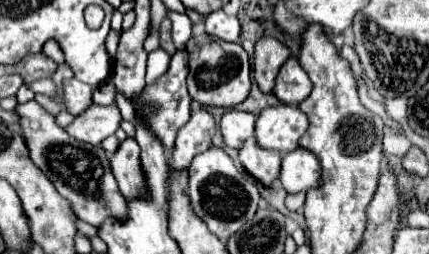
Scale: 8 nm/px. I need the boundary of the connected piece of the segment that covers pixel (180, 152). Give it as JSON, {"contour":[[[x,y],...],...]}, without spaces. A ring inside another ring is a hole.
{"contour":[[[196,109],[190,117],[190,121],[178,131],[176,137],[176,147],[172,155],[168,157],[168,163],[174,171],[184,171],[190,167],[190,161],[198,155],[204,153],[206,149],[212,147],[212,137],[214,137],[216,125],[214,119],[208,111]]]}

